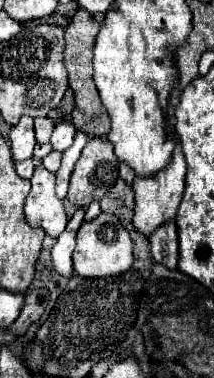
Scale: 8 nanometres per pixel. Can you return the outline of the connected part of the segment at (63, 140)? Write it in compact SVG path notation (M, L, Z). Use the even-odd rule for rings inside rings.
M61 121L55 125L55 131L51 135L51 145L55 151L63 153L67 147L71 147L73 143L73 135L75 135L75 127L69 121Z

